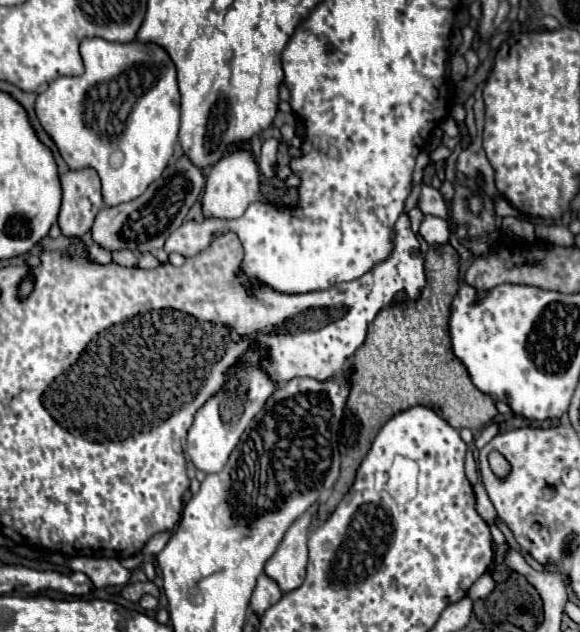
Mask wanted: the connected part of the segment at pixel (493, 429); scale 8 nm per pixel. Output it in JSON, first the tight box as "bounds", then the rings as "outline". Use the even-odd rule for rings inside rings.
{"bounds":[476,424,498,450],"outline":[[[490,424],[485,426],[480,437],[476,440],[478,450],[482,449],[486,443],[490,442],[498,433],[498,424]]]}

